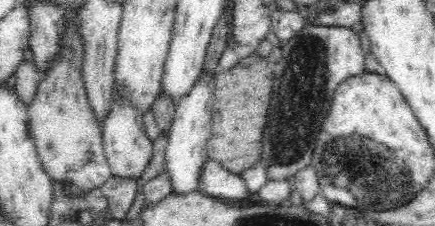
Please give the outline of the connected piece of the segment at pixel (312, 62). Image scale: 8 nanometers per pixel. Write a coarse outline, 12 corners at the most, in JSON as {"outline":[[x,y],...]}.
{"outline":[[310,25],[281,47],[259,161],[311,165],[336,90],[365,72],[356,29]]}

